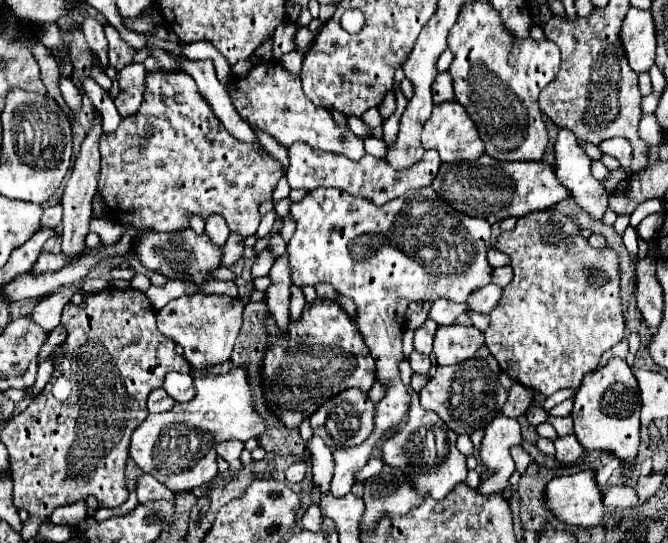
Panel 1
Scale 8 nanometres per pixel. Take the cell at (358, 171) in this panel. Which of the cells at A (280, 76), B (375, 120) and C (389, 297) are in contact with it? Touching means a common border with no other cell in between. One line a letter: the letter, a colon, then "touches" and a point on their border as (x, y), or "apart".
A: touches (327, 151)
B: apart
C: touches (365, 197)

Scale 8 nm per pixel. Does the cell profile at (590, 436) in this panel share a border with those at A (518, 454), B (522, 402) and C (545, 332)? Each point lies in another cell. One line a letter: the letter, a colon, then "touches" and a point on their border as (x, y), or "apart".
A: apart
B: apart
C: touches (587, 374)

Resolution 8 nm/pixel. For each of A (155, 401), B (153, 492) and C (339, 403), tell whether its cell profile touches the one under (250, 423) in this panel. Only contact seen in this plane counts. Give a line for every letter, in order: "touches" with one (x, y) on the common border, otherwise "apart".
A: touches (163, 411)
B: touches (161, 482)
C: apart

